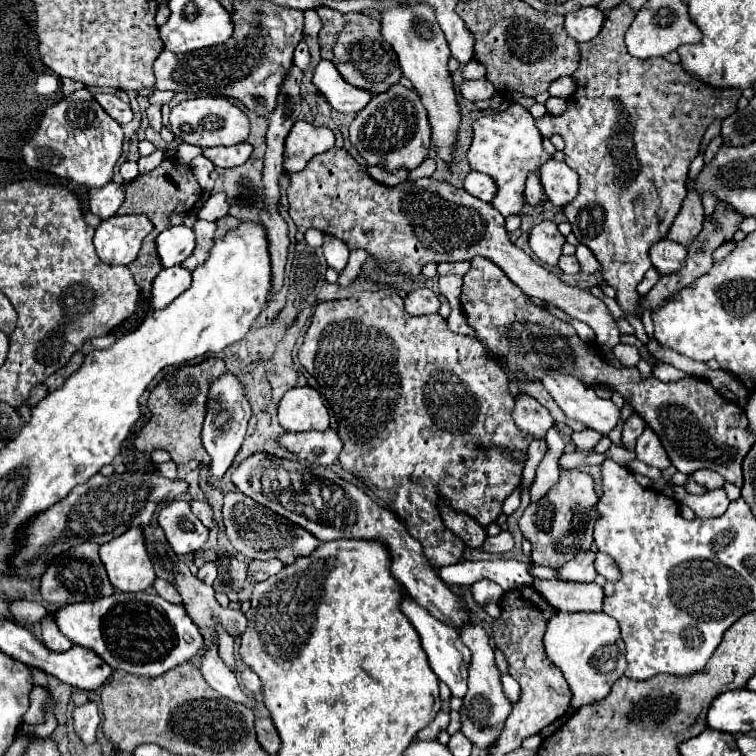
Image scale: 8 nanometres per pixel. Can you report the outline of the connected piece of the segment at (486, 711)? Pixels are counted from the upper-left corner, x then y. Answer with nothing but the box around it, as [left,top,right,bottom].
[459,624,513,750]

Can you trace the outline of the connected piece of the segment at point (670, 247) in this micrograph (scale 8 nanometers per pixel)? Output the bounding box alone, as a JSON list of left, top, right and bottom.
[649,238,687,274]

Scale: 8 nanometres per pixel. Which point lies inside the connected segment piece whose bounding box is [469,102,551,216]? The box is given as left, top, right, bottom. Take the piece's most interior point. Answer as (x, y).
(507, 145)

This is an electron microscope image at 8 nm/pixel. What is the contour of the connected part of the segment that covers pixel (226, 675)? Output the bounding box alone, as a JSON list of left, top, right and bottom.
[199,642,255,708]

